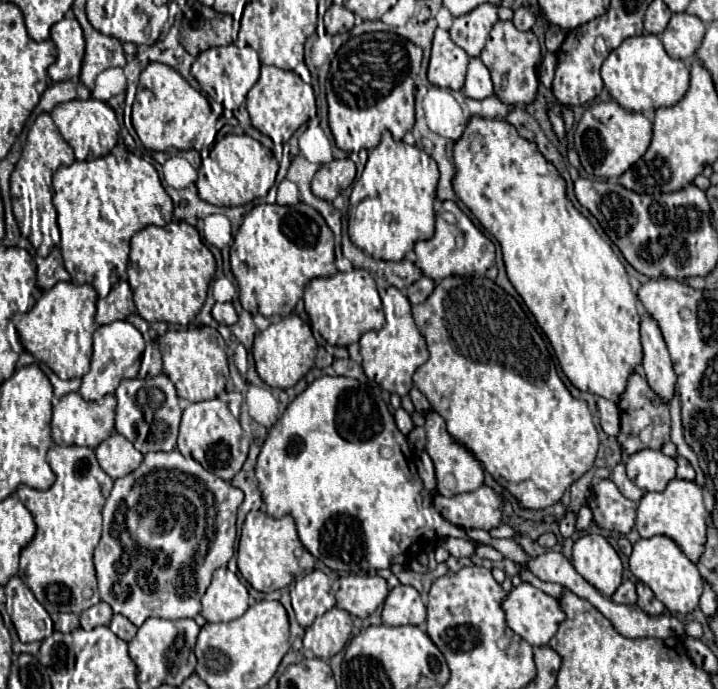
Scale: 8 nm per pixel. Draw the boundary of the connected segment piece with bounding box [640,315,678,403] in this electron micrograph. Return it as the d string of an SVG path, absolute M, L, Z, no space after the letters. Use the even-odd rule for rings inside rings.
M650 315L642 317L640 323L640 333L642 333L642 347L644 347L644 373L650 383L650 389L664 401L670 403L674 393L676 393L676 373L672 359L668 355L666 343L662 339L660 327Z

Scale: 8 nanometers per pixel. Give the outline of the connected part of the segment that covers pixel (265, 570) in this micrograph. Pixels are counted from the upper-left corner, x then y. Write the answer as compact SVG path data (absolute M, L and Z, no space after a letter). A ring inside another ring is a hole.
M250 511L246 515L240 543L238 543L238 571L256 591L270 593L290 585L296 577L315 569L316 559L300 543L296 523L290 515L274 519L264 511Z

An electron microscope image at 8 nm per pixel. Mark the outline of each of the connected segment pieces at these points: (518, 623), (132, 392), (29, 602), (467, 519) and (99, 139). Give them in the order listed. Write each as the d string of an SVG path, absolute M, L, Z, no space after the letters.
M522 583L518 587L514 587L506 599L504 599L504 611L506 611L506 621L508 621L508 627L518 633L522 639L526 639L530 645L536 645L536 647L542 647L542 645L548 645L550 639L556 635L558 631L558 625L562 623L562 619L566 619L562 607L560 607L560 601L540 589L536 589L534 585L530 583Z
M166 375L148 379L124 379L116 389L116 431L146 455L150 451L172 451L176 447L182 409L172 381Z
M13 577L4 586L4 592L6 610L22 643L42 641L52 633L53 621L48 611L36 601L20 577Z
M486 485L456 497L442 497L442 495L434 497L436 511L446 521L462 529L480 527L490 531L492 527L500 525L500 517L502 517L500 503L502 503L500 497Z
M98 99L66 101L66 103L60 103L58 107L54 107L54 111L50 115L52 115L54 123L58 125L66 143L74 149L74 155L78 161L92 159L92 157L104 157L117 144L120 124L112 107L104 101L98 101Z

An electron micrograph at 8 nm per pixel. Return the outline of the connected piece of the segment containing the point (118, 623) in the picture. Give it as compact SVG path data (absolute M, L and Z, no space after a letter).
M114 615L112 623L110 623L110 629L112 629L122 641L130 641L130 639L136 635L136 631L138 631L138 627L132 625L124 615Z

